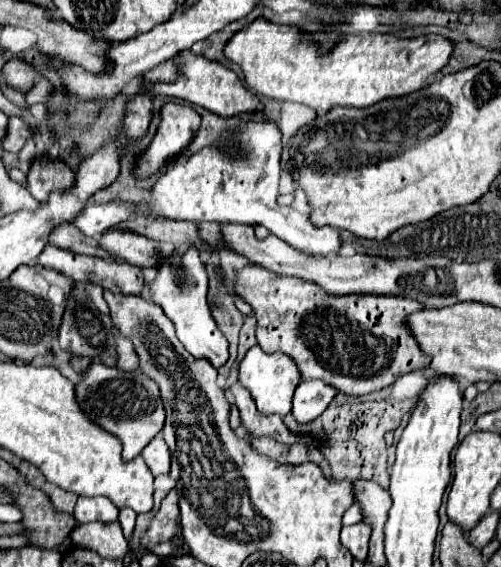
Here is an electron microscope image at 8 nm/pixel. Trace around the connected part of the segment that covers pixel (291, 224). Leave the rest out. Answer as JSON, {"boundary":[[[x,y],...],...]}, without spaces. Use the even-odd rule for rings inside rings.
{"boundary":[[[243,122],[241,130],[235,134],[243,154],[239,158],[221,154],[215,146],[203,148],[195,156],[173,162],[151,186],[151,198],[135,204],[107,202],[89,204],[73,222],[85,236],[99,236],[119,222],[131,216],[145,218],[169,218],[169,220],[191,220],[191,222],[235,222],[265,226],[271,234],[279,236],[293,248],[309,250],[317,256],[327,256],[339,252],[339,232],[323,226],[317,228],[309,218],[301,216],[291,208],[281,208],[277,204],[277,182],[279,182],[279,156],[281,156],[281,132],[273,122]]]}

